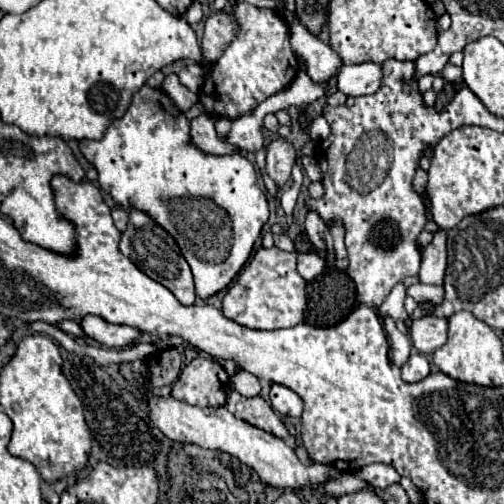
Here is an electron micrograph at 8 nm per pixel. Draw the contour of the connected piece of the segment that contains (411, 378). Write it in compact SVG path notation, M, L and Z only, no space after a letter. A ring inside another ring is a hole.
M414 353L410 355L410 359L406 361L406 365L402 367L402 379L406 383L418 383L422 381L424 377L430 375L430 363L424 355L420 353Z

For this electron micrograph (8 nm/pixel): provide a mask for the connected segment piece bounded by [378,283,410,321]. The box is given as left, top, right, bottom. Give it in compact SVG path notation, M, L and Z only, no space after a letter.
M396 283L394 289L390 291L390 295L386 297L386 301L382 303L382 307L378 311L390 315L394 321L398 321L398 319L406 321L410 315L404 309L404 297L406 297L406 285L404 283Z

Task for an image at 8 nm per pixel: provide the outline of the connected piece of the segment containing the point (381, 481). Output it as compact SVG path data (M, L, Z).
M386 463L366 465L366 467L362 467L362 469L358 471L358 477L364 479L364 481L368 481L370 485L374 485L376 489L386 489L388 485L400 481L398 471L396 471L392 465L386 465Z

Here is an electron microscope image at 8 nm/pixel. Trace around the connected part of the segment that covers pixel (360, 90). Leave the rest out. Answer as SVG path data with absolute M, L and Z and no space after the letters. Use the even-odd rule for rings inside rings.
M358 63L352 67L342 67L336 77L338 89L350 97L372 95L382 87L382 65L378 63Z

